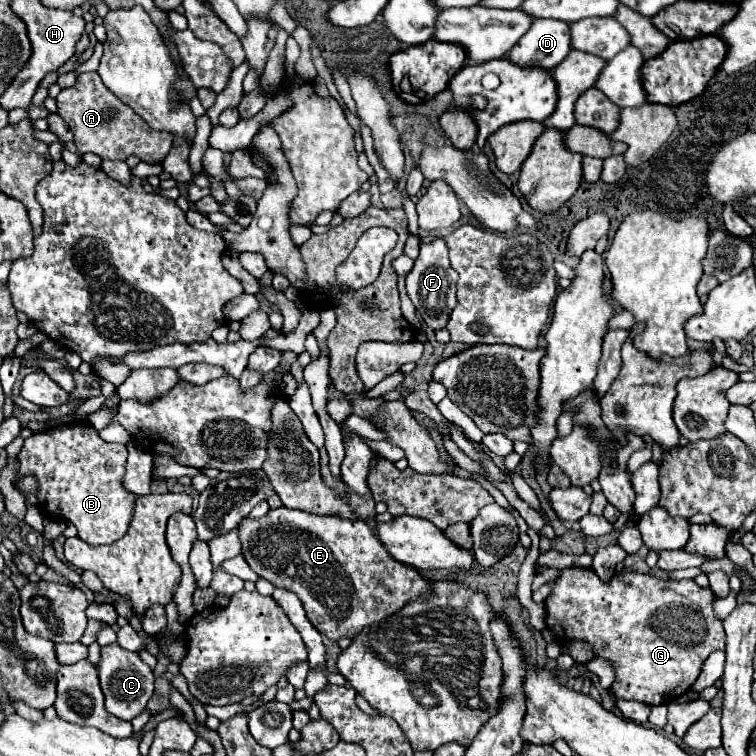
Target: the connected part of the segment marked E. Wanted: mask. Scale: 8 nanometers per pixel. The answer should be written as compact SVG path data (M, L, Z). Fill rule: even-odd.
M278 507L268 511L260 519L244 519L238 527L238 537L242 543L242 557L258 577L270 581L278 589L294 591L306 611L308 621L324 633L330 641L340 641L342 637L354 639L360 629L378 623L402 609L410 599L428 595L428 581L412 567L396 563L388 557L386 549L374 537L372 529L364 521L342 521L338 517L314 515L298 509Z

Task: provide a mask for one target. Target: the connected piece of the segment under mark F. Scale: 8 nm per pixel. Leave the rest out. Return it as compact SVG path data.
M436 239L432 243L422 243L420 245L420 255L416 257L416 265L406 277L406 293L416 307L416 315L432 331L440 331L448 325L450 313L456 307L456 279L458 279L458 275L450 267L446 243L442 239Z

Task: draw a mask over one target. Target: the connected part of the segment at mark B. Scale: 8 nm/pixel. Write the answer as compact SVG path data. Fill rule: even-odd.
M80 419L78 423L46 429L42 433L34 433L32 437L28 437L24 441L22 451L18 453L16 479L22 479L26 475L36 477L38 505L46 517L72 523L78 529L78 537L90 545L110 545L126 535L128 525L132 521L132 507L136 503L136 495L124 487L126 455L128 455L126 445L102 441L98 431L90 425L90 421Z

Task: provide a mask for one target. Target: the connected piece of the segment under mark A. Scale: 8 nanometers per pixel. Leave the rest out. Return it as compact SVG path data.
M82 73L78 75L76 83L68 89L62 89L60 95L56 97L58 103L58 115L68 123L68 127L74 133L74 145L78 147L80 153L96 153L102 159L120 159L124 161L130 155L140 157L146 163L160 163L166 153L172 147L172 135L168 135L166 131L152 131L148 125L144 125L144 119L140 119L140 115L136 115L128 105L120 103L120 99L102 83L98 73Z

